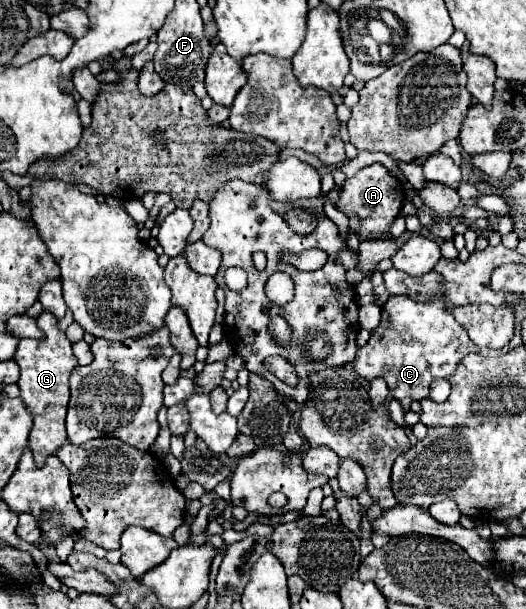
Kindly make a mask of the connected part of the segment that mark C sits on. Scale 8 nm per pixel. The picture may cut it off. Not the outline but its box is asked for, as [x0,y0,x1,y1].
[353,296,491,412]

